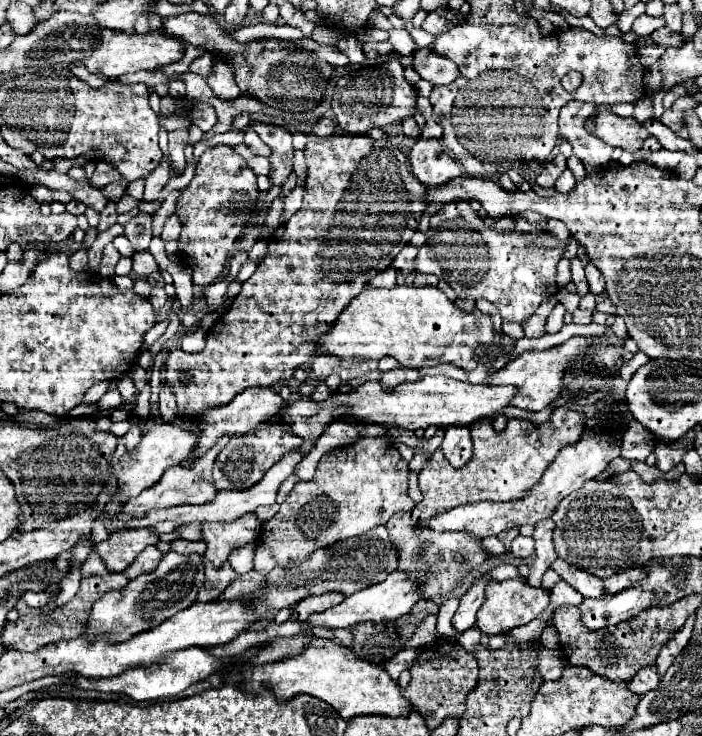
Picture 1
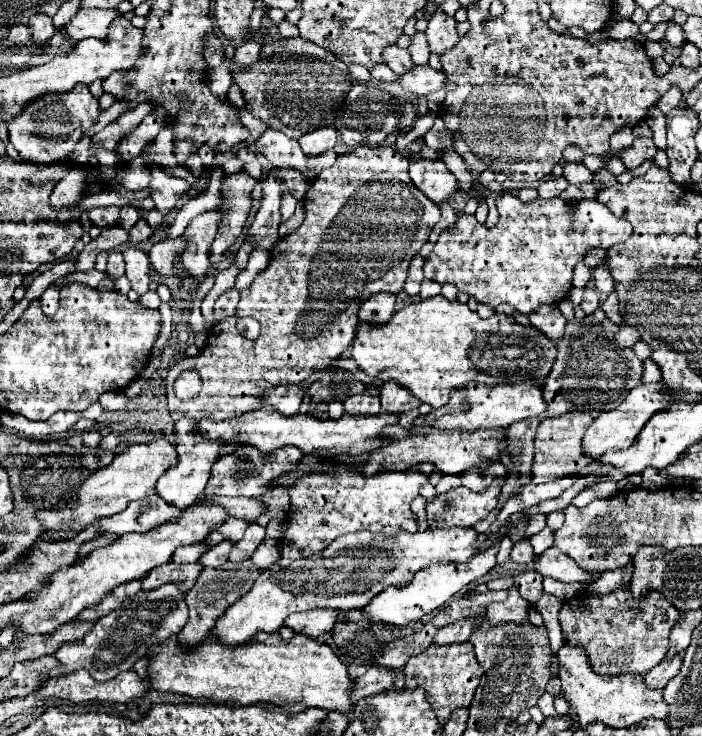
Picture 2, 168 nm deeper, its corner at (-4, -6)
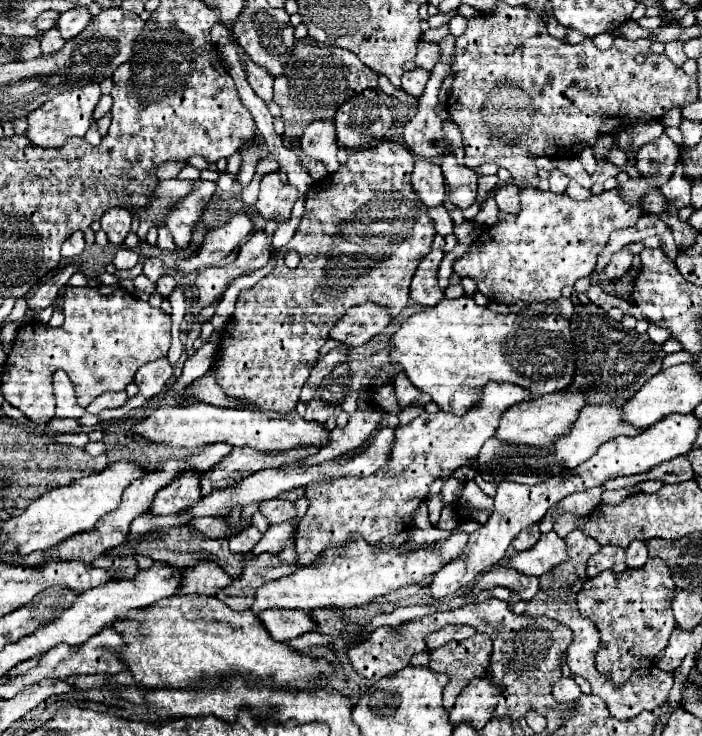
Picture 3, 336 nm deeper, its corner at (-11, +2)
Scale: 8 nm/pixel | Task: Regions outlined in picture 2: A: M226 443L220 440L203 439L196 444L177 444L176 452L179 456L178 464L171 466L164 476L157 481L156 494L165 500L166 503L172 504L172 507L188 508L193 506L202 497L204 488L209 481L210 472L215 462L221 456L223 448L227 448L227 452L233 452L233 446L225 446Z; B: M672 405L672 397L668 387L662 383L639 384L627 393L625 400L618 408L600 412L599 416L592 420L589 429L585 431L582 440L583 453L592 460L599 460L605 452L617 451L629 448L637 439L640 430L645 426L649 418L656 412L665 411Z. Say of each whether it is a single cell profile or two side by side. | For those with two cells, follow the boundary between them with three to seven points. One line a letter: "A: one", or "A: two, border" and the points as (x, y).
A: one
B: one

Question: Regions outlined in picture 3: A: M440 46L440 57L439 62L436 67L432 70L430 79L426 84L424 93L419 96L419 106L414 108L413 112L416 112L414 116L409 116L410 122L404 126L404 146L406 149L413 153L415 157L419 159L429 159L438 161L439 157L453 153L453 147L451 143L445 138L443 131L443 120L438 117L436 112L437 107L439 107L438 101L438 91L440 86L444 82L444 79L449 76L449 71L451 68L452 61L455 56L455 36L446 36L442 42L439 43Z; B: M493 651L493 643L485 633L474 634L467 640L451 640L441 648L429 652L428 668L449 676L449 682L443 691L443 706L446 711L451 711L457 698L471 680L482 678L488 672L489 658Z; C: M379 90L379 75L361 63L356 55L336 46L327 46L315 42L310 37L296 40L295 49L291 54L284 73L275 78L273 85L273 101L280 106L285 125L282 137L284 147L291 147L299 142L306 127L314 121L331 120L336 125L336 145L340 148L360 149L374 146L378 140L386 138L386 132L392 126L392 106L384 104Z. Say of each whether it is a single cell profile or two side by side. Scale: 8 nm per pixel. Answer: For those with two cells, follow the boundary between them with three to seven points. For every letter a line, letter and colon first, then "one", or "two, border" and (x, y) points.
A: one
B: one
C: two, border (376, 90), (366, 88), (354, 94), (335, 111), (333, 120)

